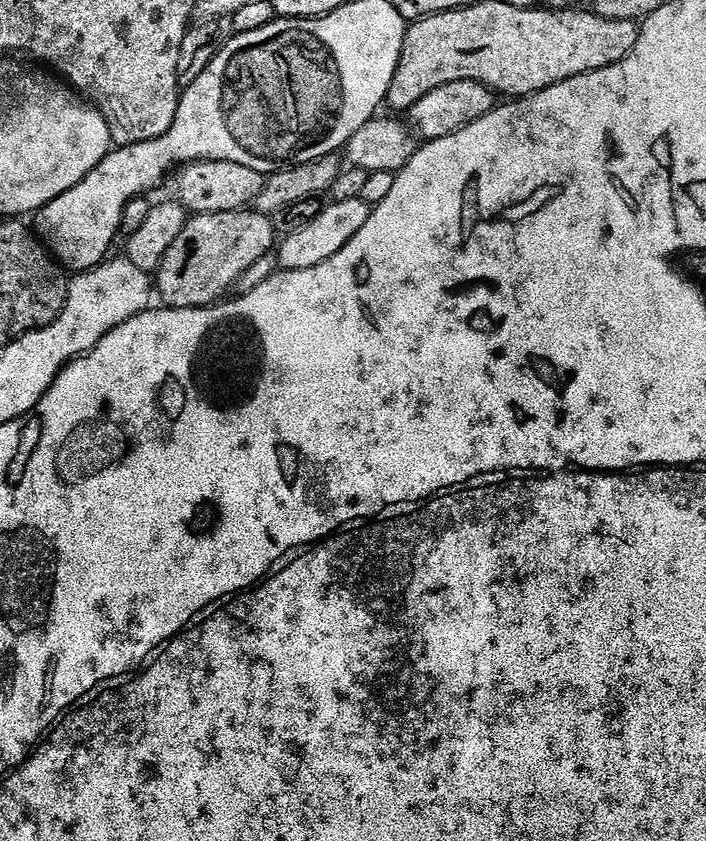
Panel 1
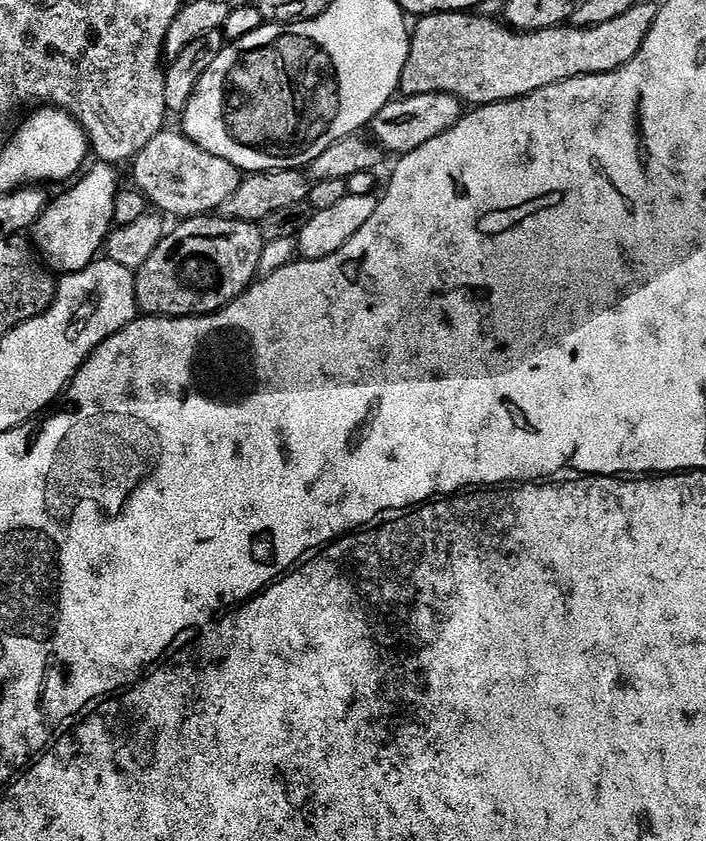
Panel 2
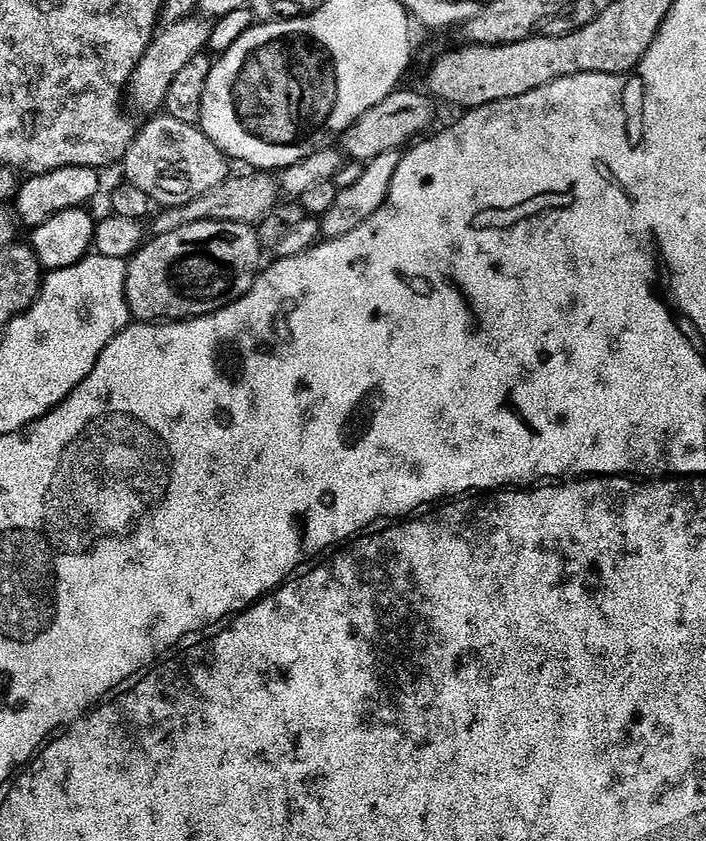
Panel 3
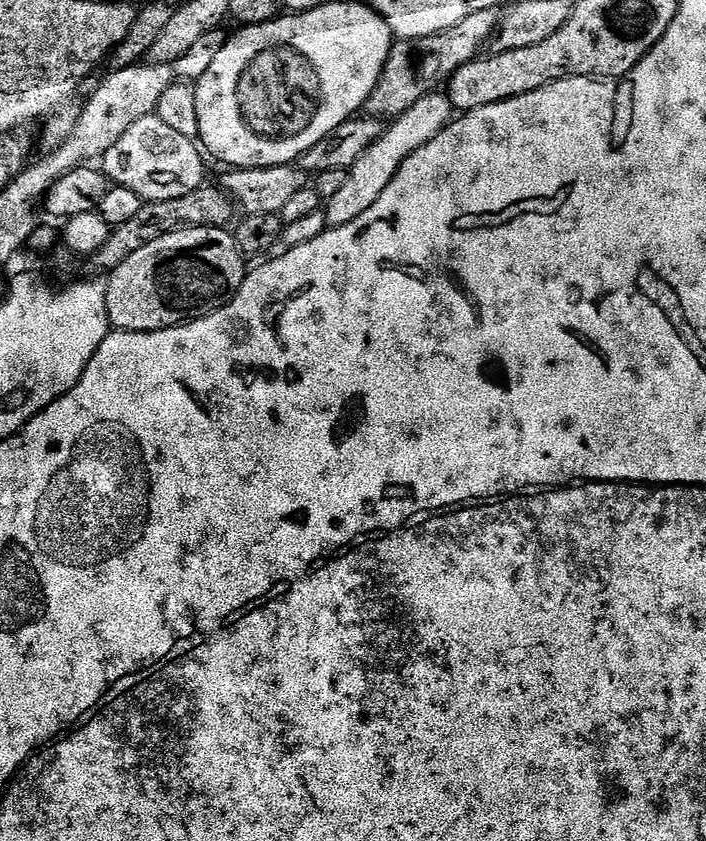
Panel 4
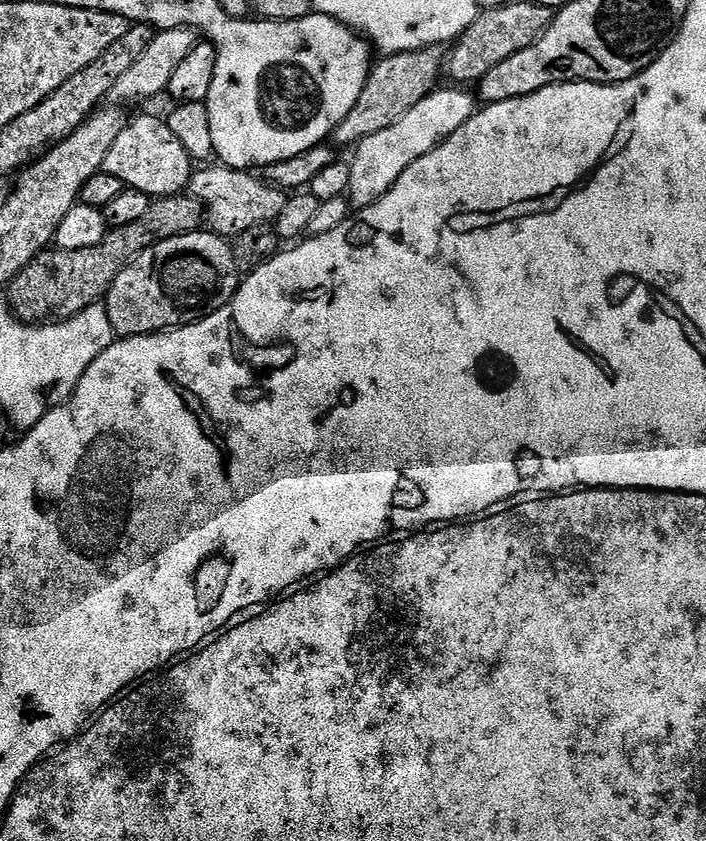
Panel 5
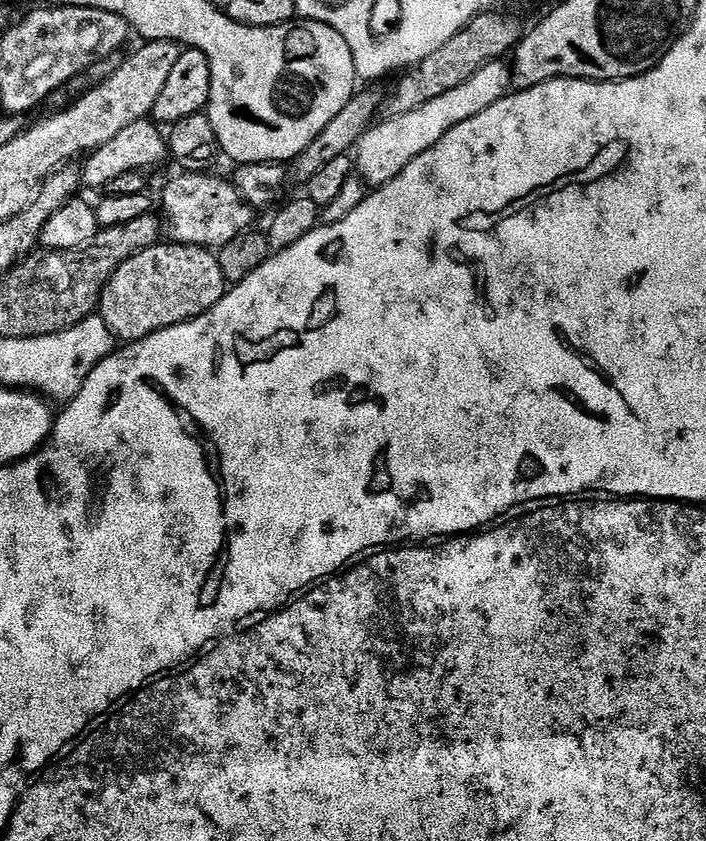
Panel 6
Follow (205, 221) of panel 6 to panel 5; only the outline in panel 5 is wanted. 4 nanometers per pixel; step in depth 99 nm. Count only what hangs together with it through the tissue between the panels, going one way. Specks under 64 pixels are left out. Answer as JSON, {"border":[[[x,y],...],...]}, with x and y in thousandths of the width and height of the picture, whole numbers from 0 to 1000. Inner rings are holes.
{"border":[[[305,197],[289,200],[276,206],[269,215],[269,231],[282,238],[292,249],[292,262],[299,275],[307,281],[319,283],[339,283],[346,275],[354,273],[363,266],[381,266],[390,264],[407,245],[409,234],[404,225],[392,224],[380,218],[378,213],[365,210],[351,202]]]}

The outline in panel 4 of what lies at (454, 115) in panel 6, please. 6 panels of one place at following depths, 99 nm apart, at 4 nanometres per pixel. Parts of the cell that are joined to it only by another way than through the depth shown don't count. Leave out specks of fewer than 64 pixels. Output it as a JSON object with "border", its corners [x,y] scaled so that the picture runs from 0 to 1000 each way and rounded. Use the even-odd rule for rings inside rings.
{"border":[[[619,107],[598,117],[598,121],[586,121],[575,136],[561,139],[548,149],[547,156],[507,193],[493,205],[489,220],[479,231],[463,234],[462,256],[465,258],[466,271],[490,269],[501,264],[501,259],[513,259],[535,235],[541,235],[541,226],[552,221],[552,216],[564,207],[564,202],[598,174],[603,174],[612,165],[623,158],[627,152],[633,152],[643,141],[643,130],[639,119],[627,108]]]}

